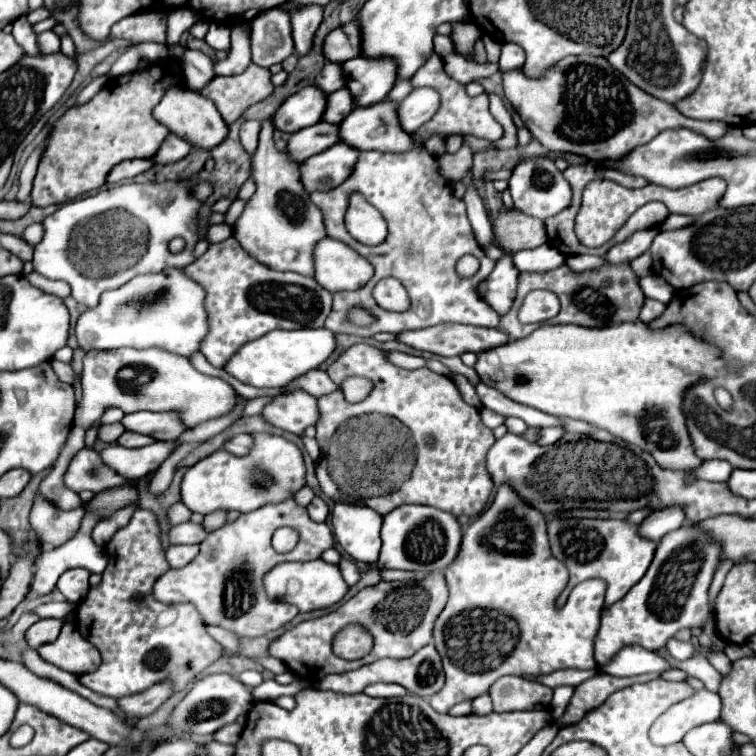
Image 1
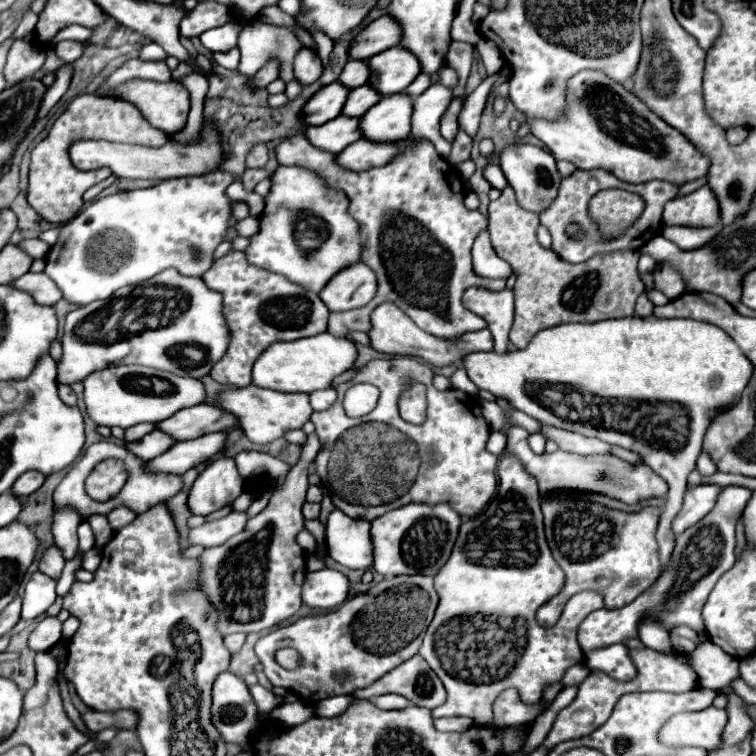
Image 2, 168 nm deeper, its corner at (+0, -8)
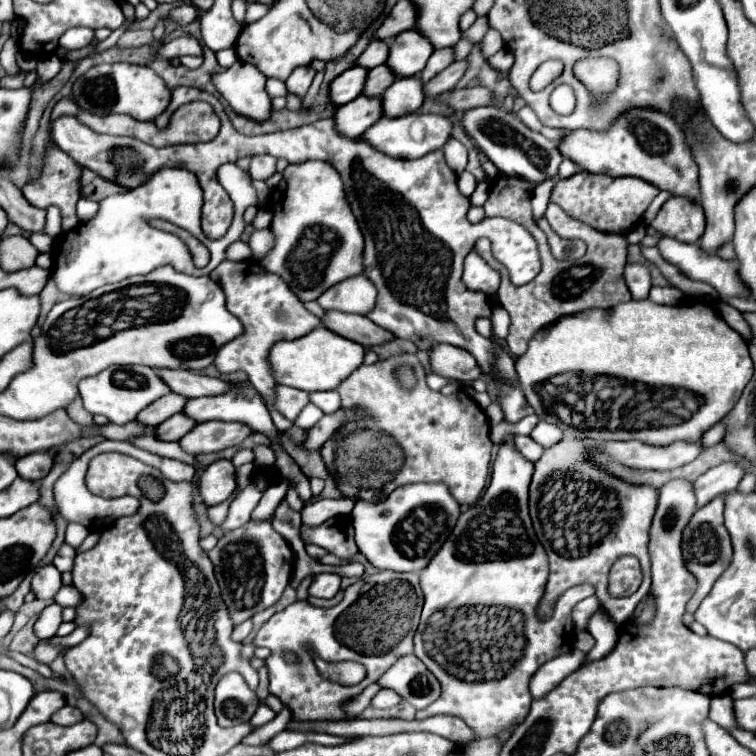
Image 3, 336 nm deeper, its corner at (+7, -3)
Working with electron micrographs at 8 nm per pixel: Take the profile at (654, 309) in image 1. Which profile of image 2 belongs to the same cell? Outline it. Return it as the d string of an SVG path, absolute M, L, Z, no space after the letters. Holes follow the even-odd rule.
M642 294L638 298L638 304L636 304L636 316L640 318L650 318L652 316L652 310L654 310L654 304L646 298L646 294Z

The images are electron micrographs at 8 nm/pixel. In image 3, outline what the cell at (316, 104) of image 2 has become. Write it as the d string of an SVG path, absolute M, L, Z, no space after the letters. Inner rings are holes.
M359 65L353 67L353 69L347 69L345 73L341 73L333 81L333 103L345 105L345 103L353 101L355 97L359 97L363 93L367 73L369 73L369 69L359 67Z

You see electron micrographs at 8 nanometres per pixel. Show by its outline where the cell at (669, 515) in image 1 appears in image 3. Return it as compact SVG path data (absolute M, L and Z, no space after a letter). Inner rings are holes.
M721 463L707 473L703 473L695 481L695 495L697 495L697 507L707 505L717 495L735 491L739 481L743 479L745 469L739 463Z

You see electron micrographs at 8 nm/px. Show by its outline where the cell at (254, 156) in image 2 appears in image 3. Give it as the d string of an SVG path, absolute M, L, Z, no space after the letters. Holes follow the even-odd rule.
M255 155L255 157L251 159L249 175L251 175L253 179L265 181L265 179L269 179L269 177L275 173L275 163L277 163L275 157L269 157L269 155Z

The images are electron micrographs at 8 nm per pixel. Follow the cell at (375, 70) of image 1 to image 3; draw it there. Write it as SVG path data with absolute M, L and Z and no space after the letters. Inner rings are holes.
M409 29L393 37L387 65L393 69L395 75L411 77L423 71L433 51L435 49L425 35L421 35L417 29Z

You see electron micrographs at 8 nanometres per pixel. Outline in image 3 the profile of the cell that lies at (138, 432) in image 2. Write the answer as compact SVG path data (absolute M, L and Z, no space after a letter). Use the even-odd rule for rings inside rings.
M167 393L163 395L161 399L157 399L155 403L151 403L149 407L145 407L137 419L141 419L141 423L153 423L153 425L159 425L163 423L165 419L169 419L171 415L175 413L181 413L183 407L187 403L187 397L183 395L175 395L175 393Z

